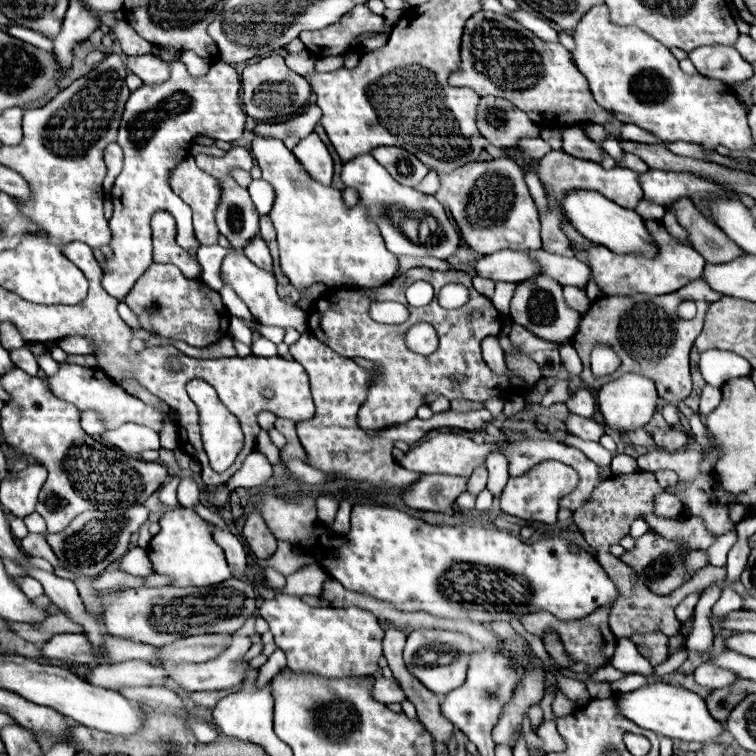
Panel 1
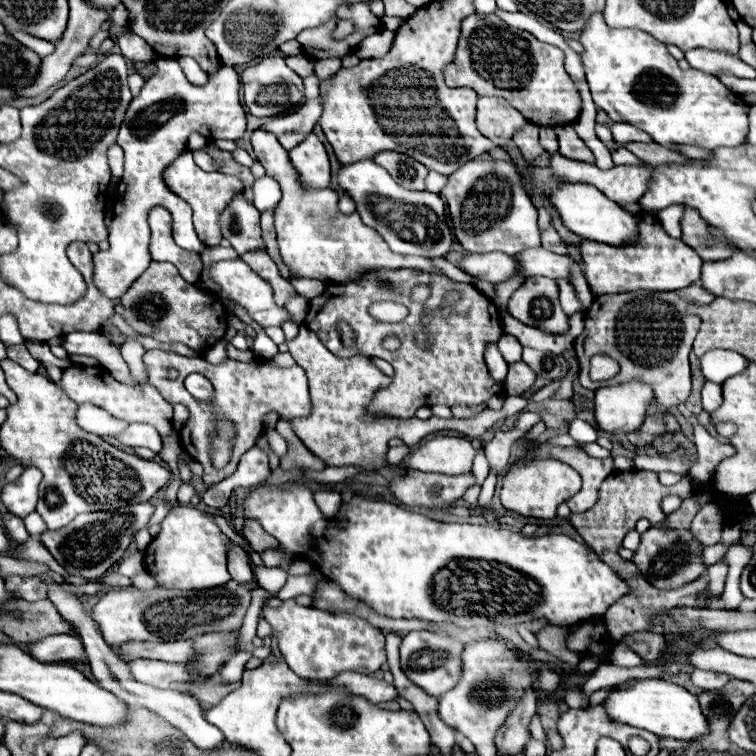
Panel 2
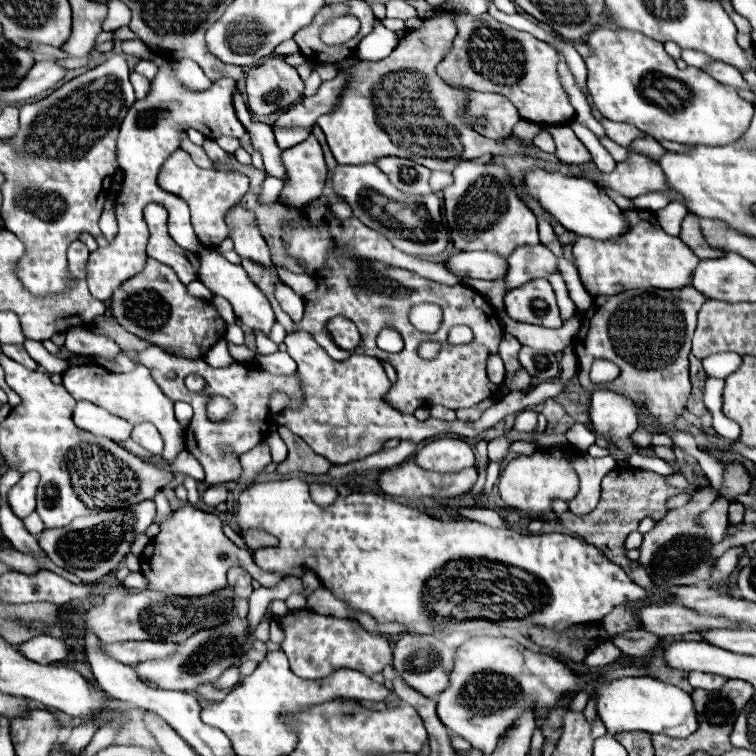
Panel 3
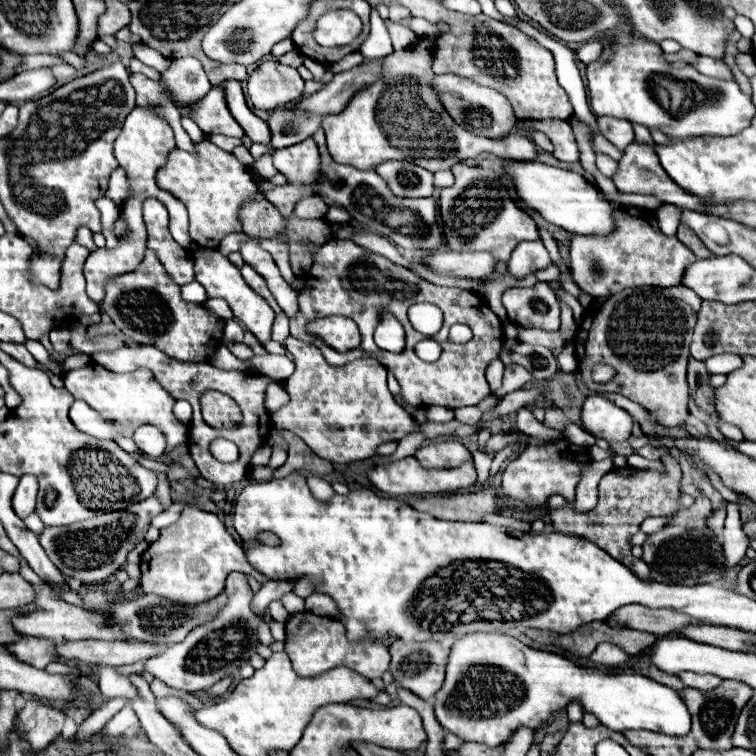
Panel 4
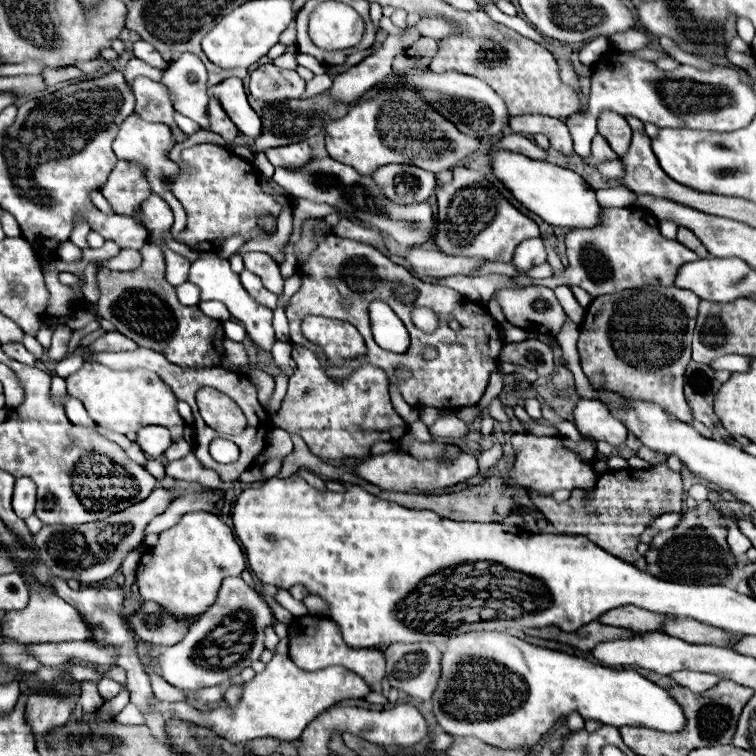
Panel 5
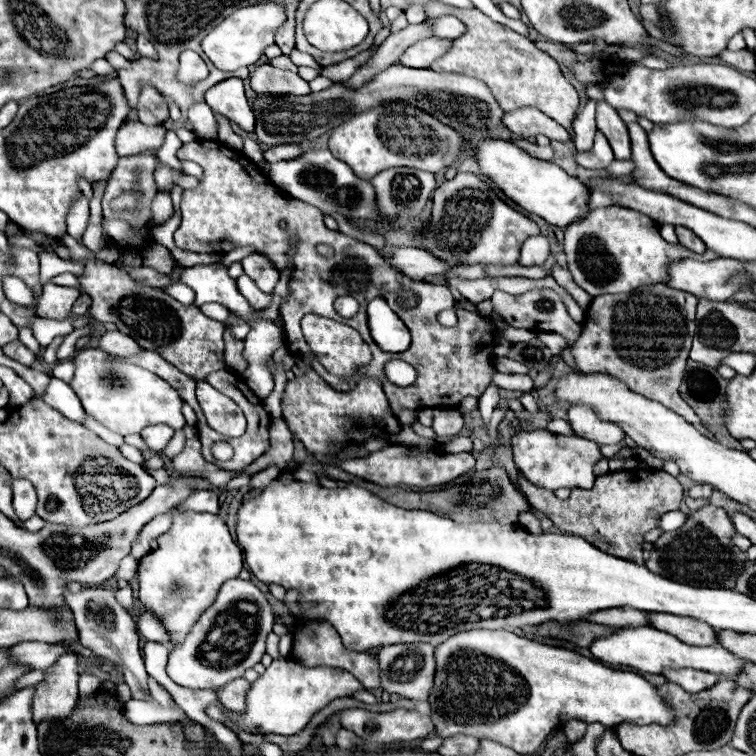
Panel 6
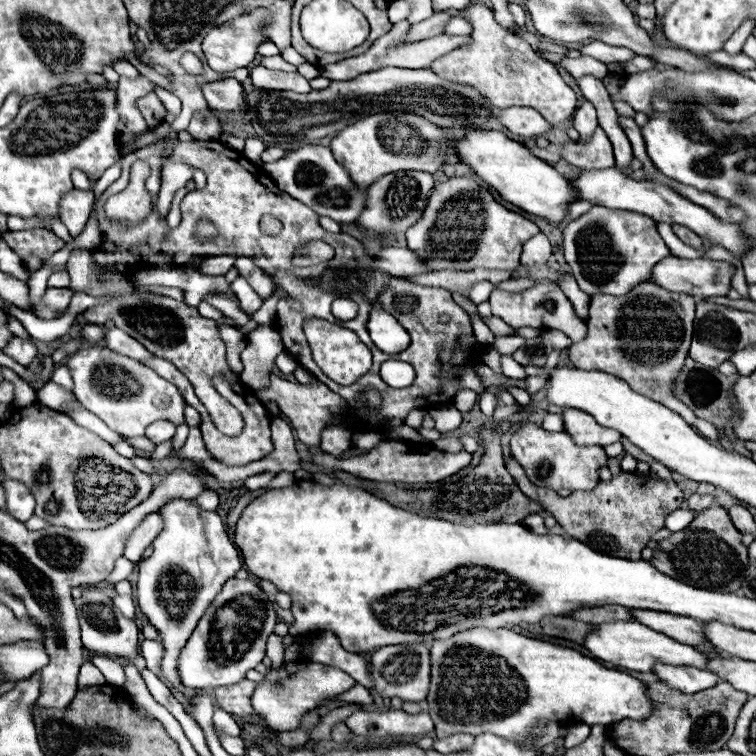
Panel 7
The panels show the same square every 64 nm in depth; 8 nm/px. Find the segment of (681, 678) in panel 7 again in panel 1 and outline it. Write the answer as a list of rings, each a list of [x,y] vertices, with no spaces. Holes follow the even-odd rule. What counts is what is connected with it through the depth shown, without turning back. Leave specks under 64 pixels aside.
[[[702,664],[696,668],[694,678],[700,686],[706,686],[710,690],[718,690],[724,686],[730,686],[732,682],[738,680],[738,676],[726,668],[720,668],[716,664]]]

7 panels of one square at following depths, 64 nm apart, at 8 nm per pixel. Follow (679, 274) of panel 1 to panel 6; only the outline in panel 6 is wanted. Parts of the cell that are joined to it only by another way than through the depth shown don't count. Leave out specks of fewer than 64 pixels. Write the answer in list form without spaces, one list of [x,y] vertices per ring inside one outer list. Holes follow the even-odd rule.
[[[618,206],[594,209],[584,222],[568,226],[564,234],[564,250],[574,282],[590,296],[622,294],[648,284],[666,284],[668,266],[672,262],[684,258],[710,261],[721,257],[710,249],[704,254],[697,254],[688,248],[686,252],[680,252],[682,248],[678,244],[670,244],[660,236],[654,220],[640,212]]]

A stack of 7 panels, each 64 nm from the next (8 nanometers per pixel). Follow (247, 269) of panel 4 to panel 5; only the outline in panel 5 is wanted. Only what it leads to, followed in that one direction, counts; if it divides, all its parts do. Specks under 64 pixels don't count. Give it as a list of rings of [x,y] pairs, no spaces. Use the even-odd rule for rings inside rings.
[[[242,270],[242,272],[240,272],[240,280],[242,280],[242,286],[244,286],[260,304],[276,310],[278,298],[262,286],[262,280],[260,280],[256,274],[252,274],[252,272],[248,272],[248,270]]]

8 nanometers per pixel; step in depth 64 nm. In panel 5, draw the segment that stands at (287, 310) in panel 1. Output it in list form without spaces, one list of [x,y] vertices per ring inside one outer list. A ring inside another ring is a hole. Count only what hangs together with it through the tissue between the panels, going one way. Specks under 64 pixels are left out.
[[[200,252],[200,258],[198,258],[196,262],[192,262],[190,278],[188,278],[188,280],[194,282],[194,284],[200,288],[202,300],[222,300],[222,302],[228,306],[230,314],[232,314],[236,320],[244,322],[244,328],[246,328],[248,336],[252,338],[252,342],[254,342],[258,348],[270,352],[272,344],[276,342],[276,338],[274,338],[274,328],[272,328],[272,316],[274,316],[274,312],[272,312],[270,308],[258,304],[258,302],[244,290],[244,286],[240,284],[240,276],[238,276],[236,272],[232,272],[228,260],[220,258],[220,256],[214,254],[214,252]]]

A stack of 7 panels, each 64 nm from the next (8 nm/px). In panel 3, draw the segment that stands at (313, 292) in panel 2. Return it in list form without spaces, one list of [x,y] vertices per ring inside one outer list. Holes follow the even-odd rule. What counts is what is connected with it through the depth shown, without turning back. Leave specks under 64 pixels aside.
[[[278,268],[280,272],[280,278],[286,286],[290,286],[296,294],[300,296],[306,296],[306,294],[312,294],[316,290],[316,282],[310,282],[310,276],[306,274],[294,274],[290,270],[284,270],[284,268]]]

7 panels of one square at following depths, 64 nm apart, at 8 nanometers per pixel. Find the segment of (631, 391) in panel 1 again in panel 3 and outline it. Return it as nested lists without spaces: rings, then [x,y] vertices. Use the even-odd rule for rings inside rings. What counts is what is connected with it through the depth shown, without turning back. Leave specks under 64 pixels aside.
[[[596,390],[592,392],[590,402],[590,420],[592,428],[604,436],[628,438],[638,426],[638,408],[640,404],[614,390]]]

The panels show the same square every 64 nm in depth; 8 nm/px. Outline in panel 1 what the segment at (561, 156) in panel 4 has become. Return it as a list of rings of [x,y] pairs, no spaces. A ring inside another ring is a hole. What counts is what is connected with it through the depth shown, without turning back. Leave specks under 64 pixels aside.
[[[566,128],[562,130],[562,136],[564,136],[562,150],[566,154],[572,154],[582,160],[592,160],[592,162],[602,162],[602,158],[606,156],[606,152],[596,142],[592,142],[580,128]]]

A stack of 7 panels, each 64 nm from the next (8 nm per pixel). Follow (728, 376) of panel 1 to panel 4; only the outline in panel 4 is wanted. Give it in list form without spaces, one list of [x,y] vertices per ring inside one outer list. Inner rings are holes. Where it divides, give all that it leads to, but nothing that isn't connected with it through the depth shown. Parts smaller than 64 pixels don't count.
[[[716,354],[704,360],[710,374],[730,374],[742,366],[742,358],[736,354]]]

